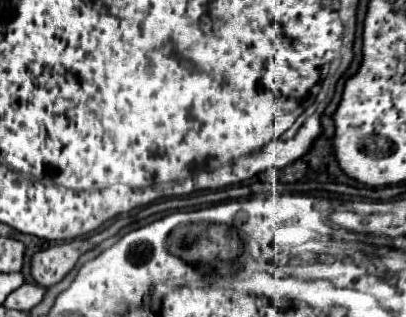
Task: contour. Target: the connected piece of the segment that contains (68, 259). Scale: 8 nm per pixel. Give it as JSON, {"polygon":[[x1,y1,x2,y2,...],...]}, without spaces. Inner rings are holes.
{"polygon":[[73,239,61,245,37,251,31,257,31,277,41,287,51,287,59,283,77,263,79,255,93,249,93,239]]}

